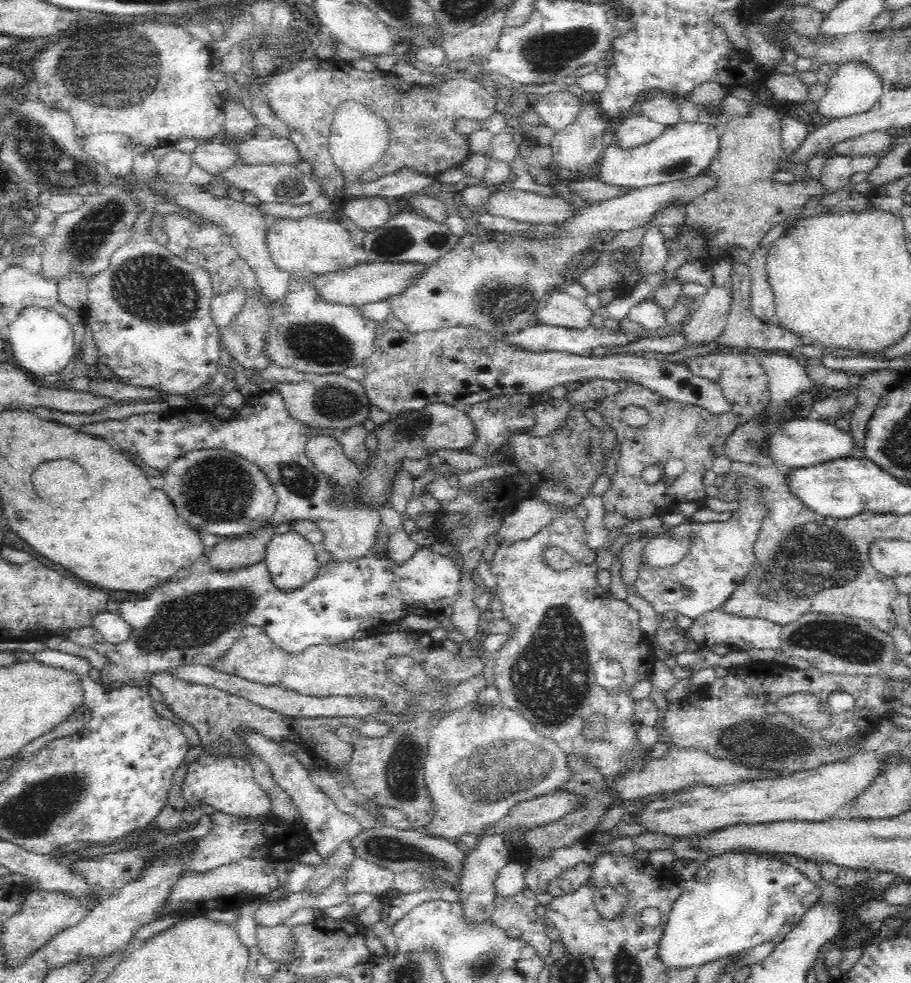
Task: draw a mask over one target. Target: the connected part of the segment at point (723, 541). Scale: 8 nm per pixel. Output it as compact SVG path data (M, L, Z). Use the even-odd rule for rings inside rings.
M748 487L740 490L739 510L728 521L717 525L713 522L685 520L674 528L674 538L688 534L693 529L699 530L699 537L695 538L691 553L681 563L658 570L641 570L635 587L658 613L679 613L695 620L706 612L724 607L740 588L740 584L745 582L755 561L753 540L758 534L758 522L762 516L762 509L754 501L741 500L741 494L746 492Z

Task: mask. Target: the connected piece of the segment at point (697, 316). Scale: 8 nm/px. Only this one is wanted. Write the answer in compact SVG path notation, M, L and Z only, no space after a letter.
M733 285L711 286L699 299L691 315L691 320L684 325L683 332L688 342L708 343L717 341L727 324L733 301Z

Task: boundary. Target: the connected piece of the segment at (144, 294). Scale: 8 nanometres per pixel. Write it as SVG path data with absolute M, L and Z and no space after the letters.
M144 192L142 200L146 202L146 210L142 209L135 222L133 235L127 244L111 255L108 268L88 277L86 306L92 326L89 336L97 348L99 361L123 378L123 382L184 396L218 372L220 333L216 330L217 324L211 313L211 300L215 292L211 274L204 267L174 255L167 247L157 244L149 234L147 224L150 223L154 199L152 194Z

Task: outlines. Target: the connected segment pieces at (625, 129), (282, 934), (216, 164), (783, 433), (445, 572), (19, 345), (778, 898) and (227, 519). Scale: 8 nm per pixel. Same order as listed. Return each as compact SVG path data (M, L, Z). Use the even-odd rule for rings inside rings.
M630 113L624 123L620 124L619 134L624 142L624 149L632 149L658 139L666 128L668 126L646 116Z
M288 925L260 927L256 929L255 935L257 945L268 958L284 962L286 958L290 957L294 943L292 943Z
M219 140L212 143L200 142L194 150L188 153L191 164L198 166L210 174L216 175L238 162L236 153L229 145L221 144Z
M794 419L780 425L771 438L772 461L788 467L812 466L818 462L826 462L836 458L850 457L855 450L855 438L849 430L838 426L833 420Z
M373 544L360 556L360 558L331 558L327 564L319 564L319 571L316 578L312 579L311 582L305 584L302 587L296 588L282 588L278 587L274 580L272 580L272 572L269 570L265 559L262 561L254 562L248 566L233 567L232 570L223 570L223 567L212 567L204 572L194 572L194 574L188 574L186 578L178 580L178 582L172 582L172 584L164 584L160 588L156 588L148 598L144 600L138 600L136 604L134 602L124 602L120 606L120 613L118 616L128 624L128 639L124 642L117 644L106 643L103 636L92 626L73 628L68 634L68 638L80 646L88 646L96 649L100 655L104 654L110 659L110 664L105 666L104 670L101 671L101 676L104 680L103 686L106 689L114 688L124 685L125 683L142 683L147 685L146 676L150 672L165 672L172 666L180 666L180 664L203 664L206 665L209 661L216 659L217 657L223 656L230 648L231 645L239 638L240 634L248 626L264 627L267 635L274 641L274 643L288 653L298 653L308 649L313 645L333 645L343 639L350 639L352 634L358 632L358 630L368 630L373 626L380 624L390 624L398 622L408 616L426 616L430 617L439 614L443 609L451 606L453 596L457 594L457 584L459 582L459 574L456 572L456 567L452 561L448 560L448 557L440 555L439 553L433 552L429 546L419 548L410 560L398 564L387 551L387 546L382 548L382 552L374 552Z
M24 304L18 316L12 316L7 325L9 342L15 359L34 376L44 377L64 368L74 354L72 323L52 307Z
M726 853L705 859L692 879L679 883L682 894L669 912L659 954L668 966L698 967L716 958L747 952L764 942L779 943L809 906L821 898L821 886L798 866L769 854Z
M200 448L177 458L162 471L163 491L172 498L176 510L190 526L223 538L256 531L270 521L277 505L275 486L255 462L225 448Z

